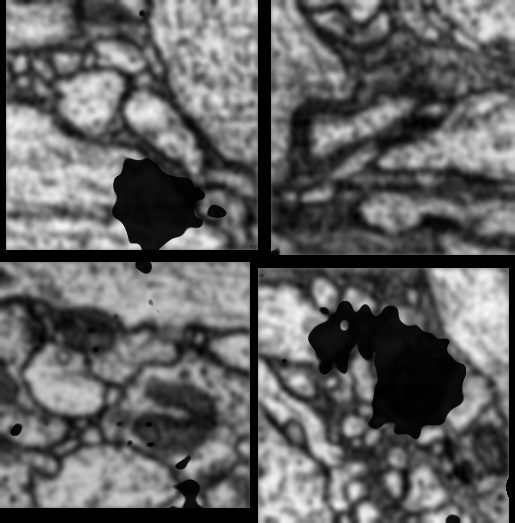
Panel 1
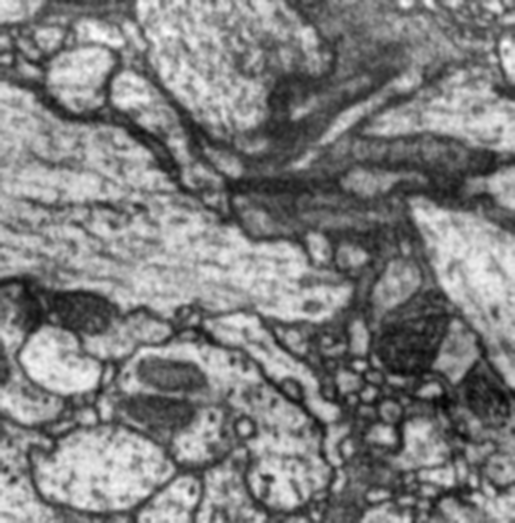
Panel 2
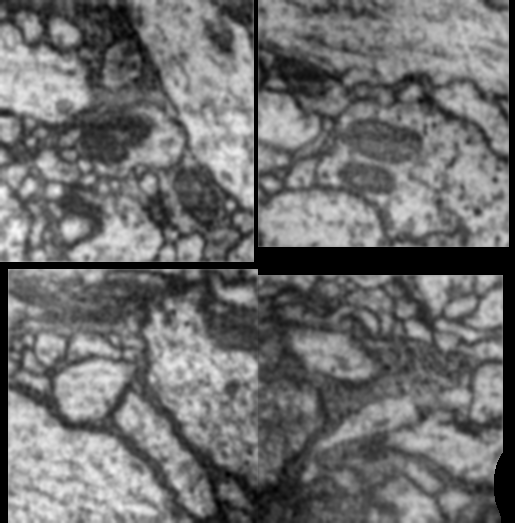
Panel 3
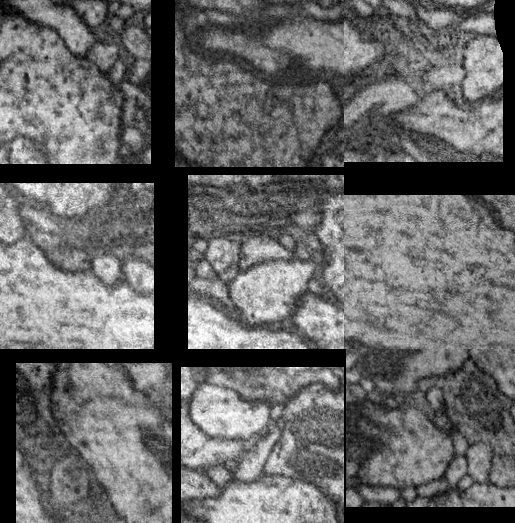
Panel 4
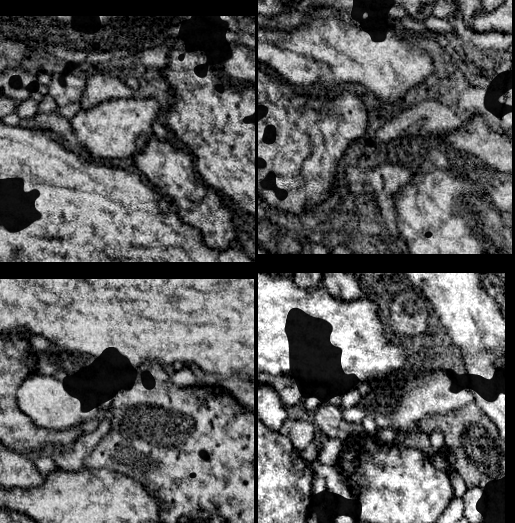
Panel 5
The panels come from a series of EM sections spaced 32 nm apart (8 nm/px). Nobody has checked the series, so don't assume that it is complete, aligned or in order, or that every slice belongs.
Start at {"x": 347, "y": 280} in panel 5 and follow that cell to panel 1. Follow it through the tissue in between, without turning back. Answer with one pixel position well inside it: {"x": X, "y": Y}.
{"x": 356, "y": 302}

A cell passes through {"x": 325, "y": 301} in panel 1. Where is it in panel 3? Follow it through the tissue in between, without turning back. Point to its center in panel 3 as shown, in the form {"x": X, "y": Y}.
{"x": 34, "y": 32}

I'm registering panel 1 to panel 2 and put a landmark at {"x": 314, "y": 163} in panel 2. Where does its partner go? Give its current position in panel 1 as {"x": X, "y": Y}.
{"x": 339, "y": 193}

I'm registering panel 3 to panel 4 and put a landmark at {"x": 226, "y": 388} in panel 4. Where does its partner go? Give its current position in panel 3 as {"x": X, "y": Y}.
{"x": 280, "y": 93}

